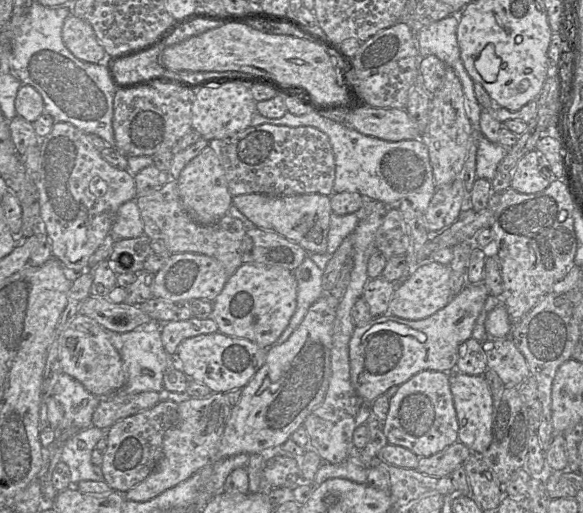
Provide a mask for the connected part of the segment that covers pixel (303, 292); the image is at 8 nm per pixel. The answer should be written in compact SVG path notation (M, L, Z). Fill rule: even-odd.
M307 256L301 265L293 271L296 280L297 280L297 307L292 315L289 324L276 340L274 344L280 345L284 343L289 336L293 333L293 331L299 326L302 322L303 318L305 317L307 311L309 310L310 306L317 301L323 295L323 288L322 288L322 273L323 271L319 269L319 267ZM308 269L310 272L310 276L307 280L302 279L302 270Z

